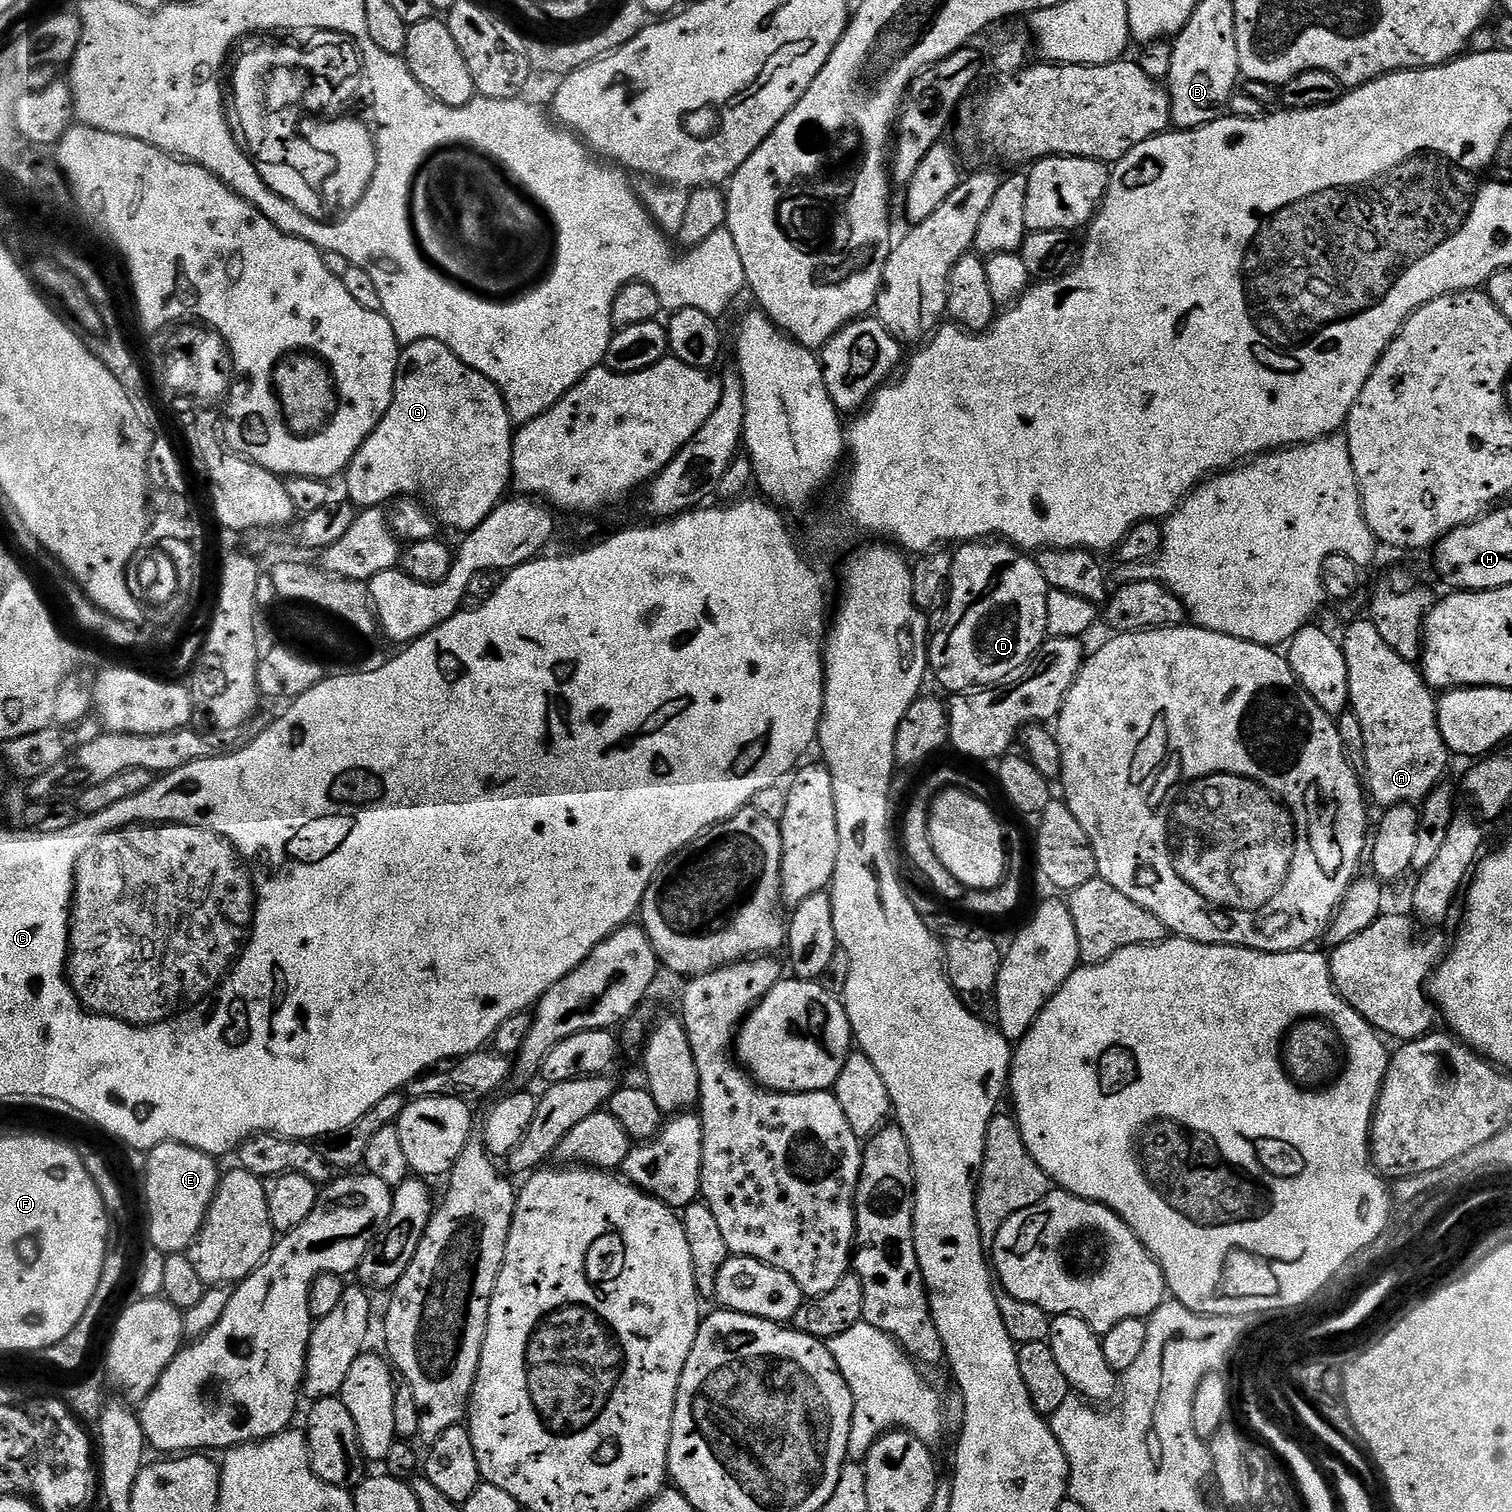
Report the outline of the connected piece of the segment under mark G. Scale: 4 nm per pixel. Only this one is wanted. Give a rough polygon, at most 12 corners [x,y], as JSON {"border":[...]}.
{"border":[[437,340],[342,481],[473,532],[512,484],[504,395]]}

